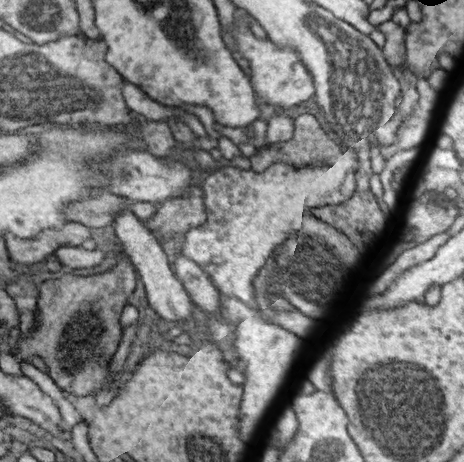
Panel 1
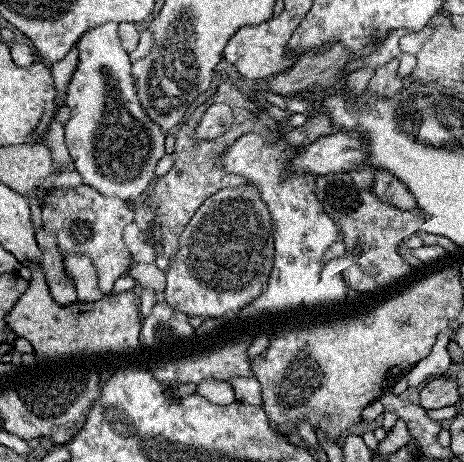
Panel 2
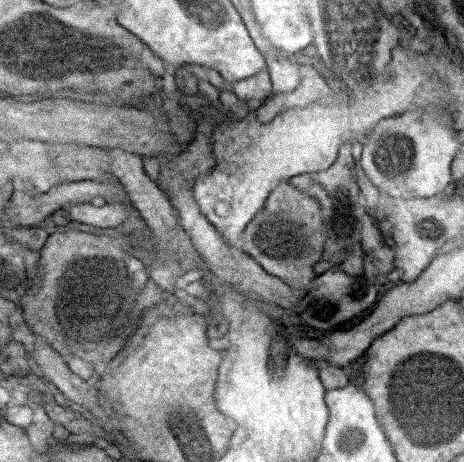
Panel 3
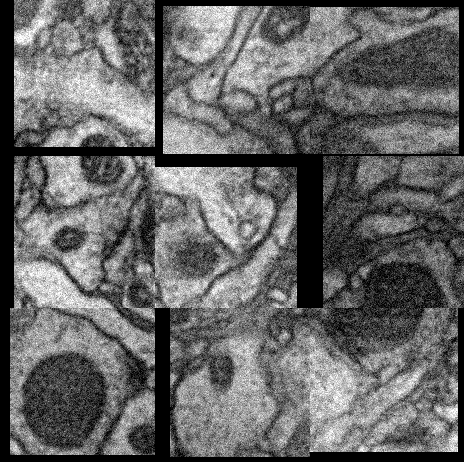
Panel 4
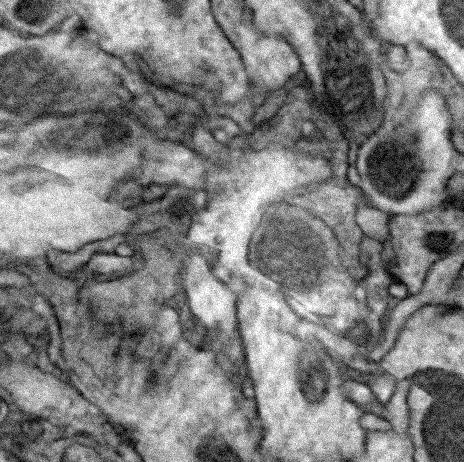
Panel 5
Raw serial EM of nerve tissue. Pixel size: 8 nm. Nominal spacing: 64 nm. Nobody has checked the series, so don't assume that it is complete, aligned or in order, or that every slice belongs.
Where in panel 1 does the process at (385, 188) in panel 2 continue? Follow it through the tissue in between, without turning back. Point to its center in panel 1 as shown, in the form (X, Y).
(96, 212)

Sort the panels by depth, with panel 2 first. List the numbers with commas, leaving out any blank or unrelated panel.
2, 5, 1, 3, 4

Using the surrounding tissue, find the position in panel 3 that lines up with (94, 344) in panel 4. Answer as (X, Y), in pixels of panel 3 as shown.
(399, 343)

